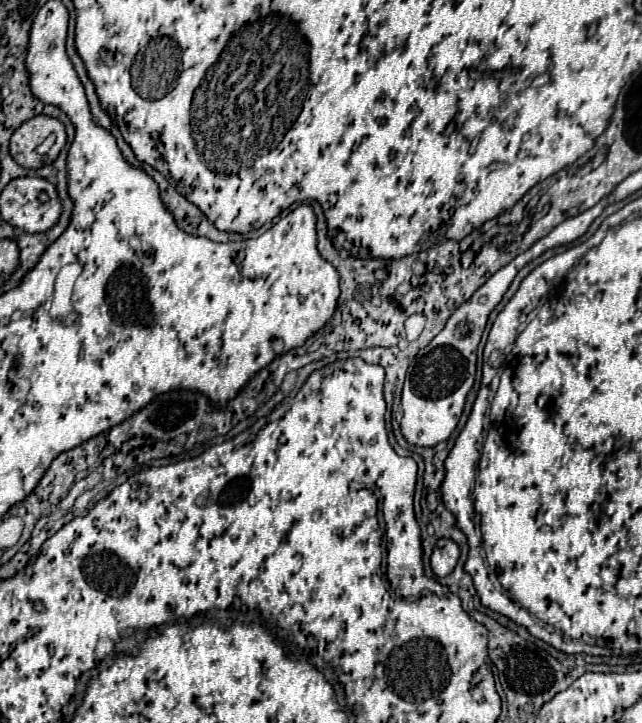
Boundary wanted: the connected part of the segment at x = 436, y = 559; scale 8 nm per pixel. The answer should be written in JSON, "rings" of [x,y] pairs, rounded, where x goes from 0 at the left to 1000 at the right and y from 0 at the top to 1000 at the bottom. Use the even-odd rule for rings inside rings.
{"rings":[[[685,744],[673,763],[673,788],[679,797],[698,797],[717,772],[717,758],[701,744]]]}

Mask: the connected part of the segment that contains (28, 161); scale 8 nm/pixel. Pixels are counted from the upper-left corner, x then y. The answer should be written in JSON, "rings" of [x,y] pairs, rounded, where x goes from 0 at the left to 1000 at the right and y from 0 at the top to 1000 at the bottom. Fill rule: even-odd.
{"rings":[[[53,160],[47,163],[44,169],[37,169],[22,185],[19,185],[19,194],[16,194],[16,213],[19,219],[37,230],[37,232],[50,232],[50,235],[59,235],[72,227],[81,227],[93,207],[103,202],[103,180],[100,180],[100,172],[87,163],[78,163],[78,160]],[[84,185],[87,194],[84,199],[78,202],[75,213],[62,216],[59,213],[59,202],[78,188]]]}

